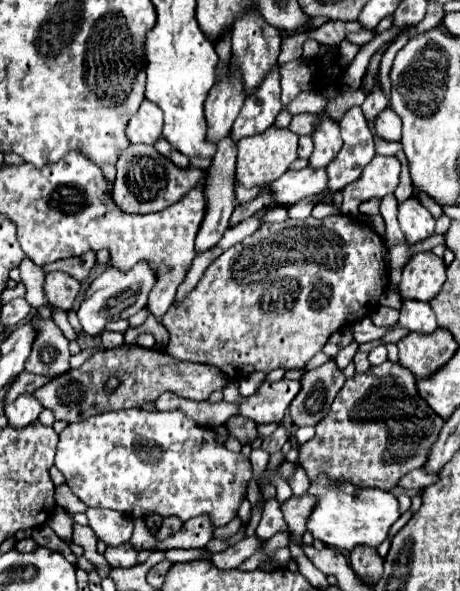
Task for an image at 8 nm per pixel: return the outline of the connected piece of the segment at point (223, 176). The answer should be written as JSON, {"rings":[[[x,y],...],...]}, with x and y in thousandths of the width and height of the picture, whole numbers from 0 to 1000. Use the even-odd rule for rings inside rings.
{"rings":[[[493,230],[489,237],[480,237],[472,244],[472,261],[454,281],[454,308],[450,308],[450,325],[446,325],[446,338],[450,338],[450,362],[446,372],[433,386],[428,406],[424,406],[424,426],[450,426],[459,420],[472,416],[472,409],[480,406],[485,393],[498,382],[498,369],[507,362],[511,352],[511,328],[507,328],[507,298],[511,298],[511,267],[515,267],[515,250],[502,240],[502,234]]]}

